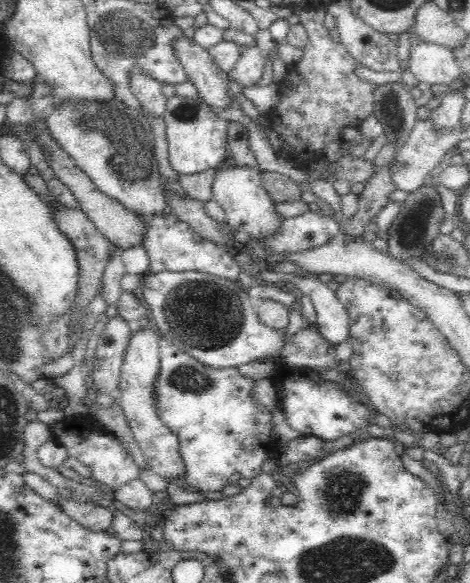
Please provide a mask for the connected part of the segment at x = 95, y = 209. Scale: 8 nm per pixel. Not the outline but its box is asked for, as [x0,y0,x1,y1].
[19,111,150,252]

